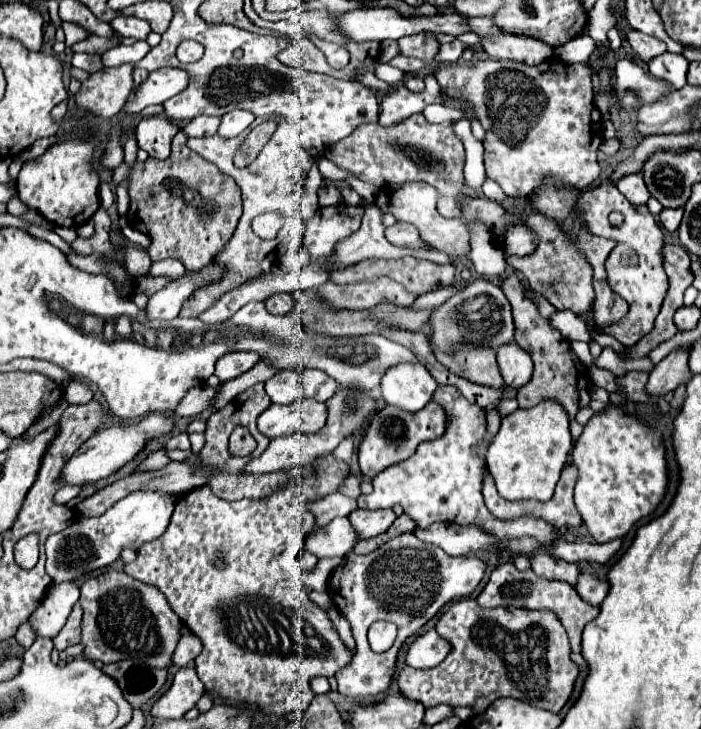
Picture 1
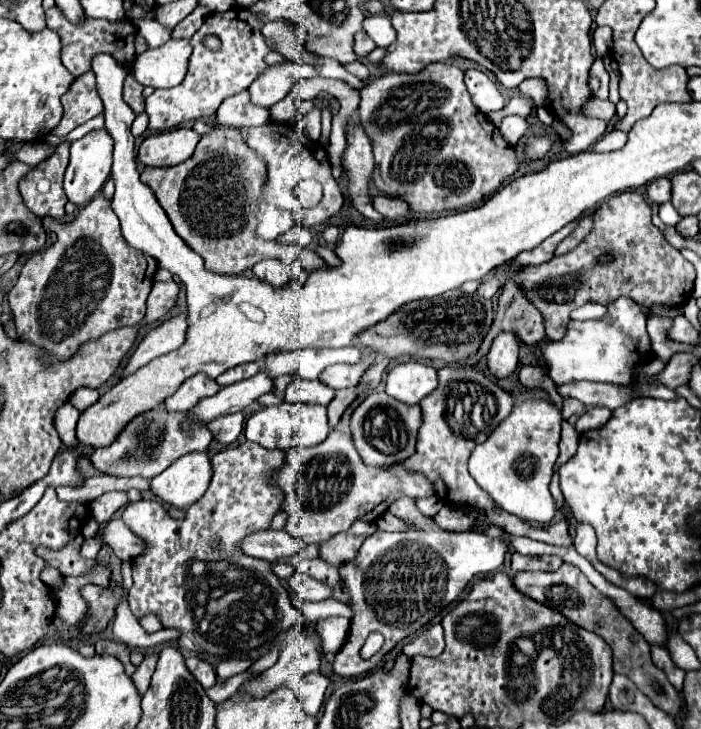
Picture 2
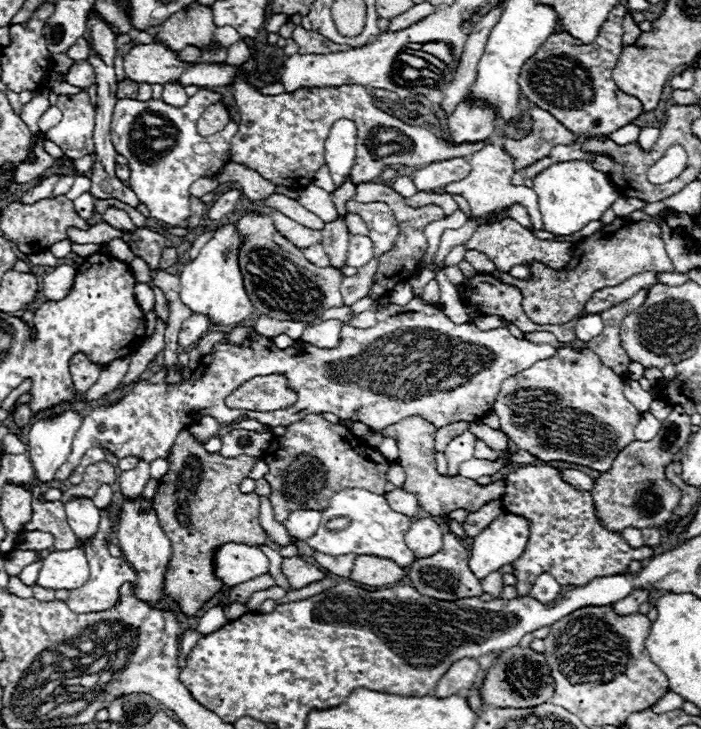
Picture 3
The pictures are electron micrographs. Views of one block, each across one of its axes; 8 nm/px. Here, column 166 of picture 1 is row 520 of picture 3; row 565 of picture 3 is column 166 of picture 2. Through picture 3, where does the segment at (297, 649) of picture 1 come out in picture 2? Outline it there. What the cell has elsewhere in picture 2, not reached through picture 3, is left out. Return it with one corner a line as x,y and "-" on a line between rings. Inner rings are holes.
244,442
240,446
222,450
212,456
212,480
206,494
186,510
184,520
176,520
154,500
138,500
126,506
122,512
122,520
136,532
140,540
148,544
148,548
132,560
132,578
134,584
130,588
128,604
136,618
146,614
156,614
164,628
180,630
180,638
176,646
180,650
194,650
210,656
244,656
250,650
256,650
264,644
272,644
278,640
282,632
288,632
296,624
302,624
304,618
300,610
292,604
290,592
282,588
278,576
272,572
272,562
258,560
252,556
244,556
240,552
240,540
244,536
270,528
272,518
282,512
284,496
278,494
276,482
272,476
284,466
284,452
268,452
260,448
260,444

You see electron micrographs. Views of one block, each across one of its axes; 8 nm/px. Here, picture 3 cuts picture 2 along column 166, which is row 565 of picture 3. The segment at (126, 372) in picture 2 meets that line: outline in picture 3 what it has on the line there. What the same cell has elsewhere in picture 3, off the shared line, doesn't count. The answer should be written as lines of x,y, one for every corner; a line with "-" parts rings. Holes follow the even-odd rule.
314,550
312,556
314,556
314,560
316,560
322,568
326,568
328,572
332,572
332,574
336,574
336,576
344,576
344,578
350,576
352,566
354,566
354,558
356,558
356,556
352,556
352,554
348,554
348,556
328,556
328,554
316,552
316,550

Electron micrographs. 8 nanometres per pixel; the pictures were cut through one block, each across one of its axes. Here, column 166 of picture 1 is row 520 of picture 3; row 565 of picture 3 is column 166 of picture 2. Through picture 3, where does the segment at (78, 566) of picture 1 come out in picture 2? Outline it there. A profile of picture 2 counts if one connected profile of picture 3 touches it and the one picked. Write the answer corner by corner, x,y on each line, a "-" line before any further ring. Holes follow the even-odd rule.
192,452
178,458
160,476
152,478
150,490
166,506
188,510
204,496
210,476
210,456
206,452

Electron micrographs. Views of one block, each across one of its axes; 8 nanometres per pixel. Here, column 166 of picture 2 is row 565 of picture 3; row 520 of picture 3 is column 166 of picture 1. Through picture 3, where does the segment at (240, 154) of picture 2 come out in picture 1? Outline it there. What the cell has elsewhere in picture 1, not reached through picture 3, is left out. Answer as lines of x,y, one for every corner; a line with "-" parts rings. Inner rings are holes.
178,132
172,142
172,154
166,160
148,158
146,162
134,162
132,168
122,162
120,168
114,170
114,184
128,180
128,224
152,238
150,258
154,262
174,258
180,260
188,272
196,272
208,266
232,238
242,214
242,200
232,176
192,152
186,142
188,134

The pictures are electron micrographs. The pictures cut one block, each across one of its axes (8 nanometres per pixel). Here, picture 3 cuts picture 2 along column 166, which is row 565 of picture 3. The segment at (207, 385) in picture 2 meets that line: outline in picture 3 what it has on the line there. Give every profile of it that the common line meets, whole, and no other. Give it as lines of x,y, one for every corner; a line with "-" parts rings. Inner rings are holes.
346,488
332,496
328,508
322,512
320,528
316,530
316,534
312,538
306,540
306,544
316,548
318,552
324,552
330,556
342,556
342,554
382,556
382,558
390,558
392,562
400,564
402,568
410,568
410,564
416,560
414,554
404,544
404,534
408,532
410,524
412,524
412,520
408,516
390,510
384,496
372,494
368,490
360,490
360,488
-
326,516
344,516
350,520
350,524
346,530
332,532
326,528

